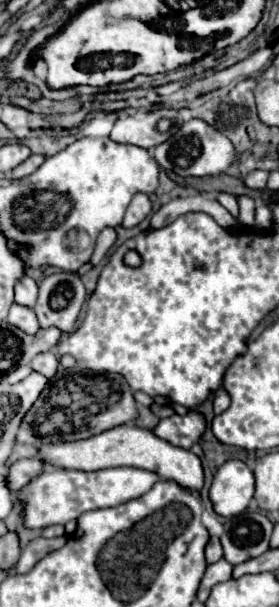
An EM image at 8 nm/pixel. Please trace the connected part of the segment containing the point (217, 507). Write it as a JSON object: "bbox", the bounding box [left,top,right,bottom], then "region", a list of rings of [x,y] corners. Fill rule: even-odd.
{"bbox":[210,459,254,517],"region":[[[238,459],[226,461],[214,475],[210,499],[214,511],[222,517],[240,515],[254,495],[254,473]]]}

